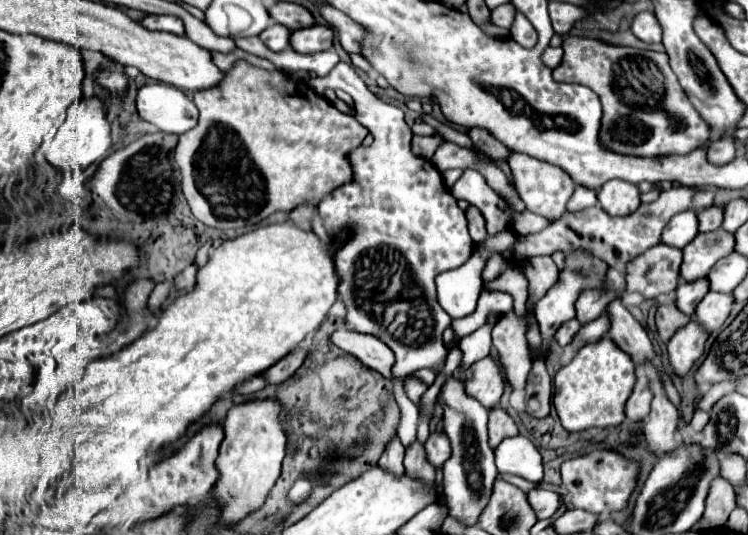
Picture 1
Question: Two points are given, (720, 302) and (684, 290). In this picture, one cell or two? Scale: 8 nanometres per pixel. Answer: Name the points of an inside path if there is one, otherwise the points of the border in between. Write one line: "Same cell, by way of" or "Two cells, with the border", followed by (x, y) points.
Two cells, with the border (695, 317), (697, 305), (705, 298), (705, 295), (707, 295), (707, 293), (709, 293), (710, 290)

